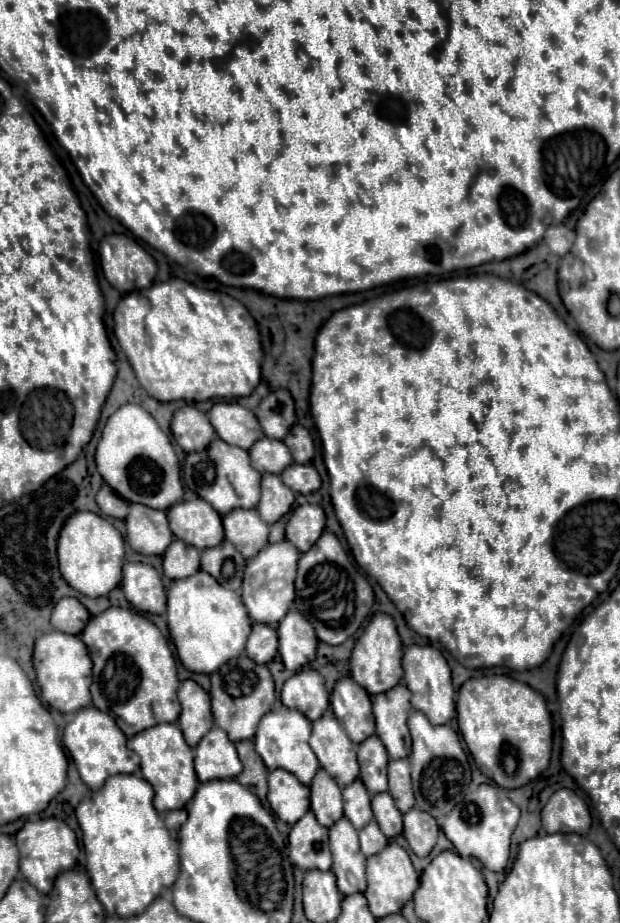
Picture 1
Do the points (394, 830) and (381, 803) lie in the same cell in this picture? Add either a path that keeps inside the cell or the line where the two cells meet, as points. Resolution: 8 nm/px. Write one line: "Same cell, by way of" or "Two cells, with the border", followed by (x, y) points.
Same cell, by way of (385, 822)

